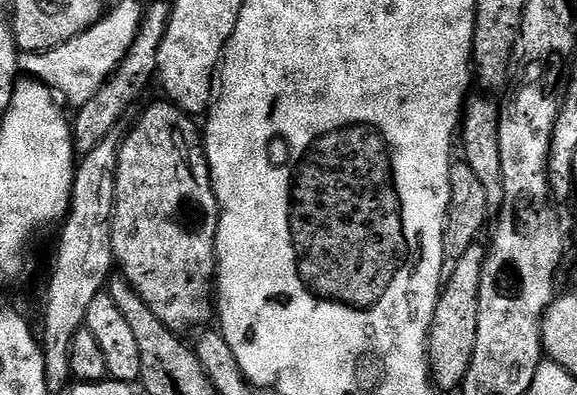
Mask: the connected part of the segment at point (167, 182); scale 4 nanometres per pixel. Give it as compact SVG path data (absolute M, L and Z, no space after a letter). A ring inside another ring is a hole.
M162 102L163 104L153 104L141 117L137 120L137 125L126 134L125 140L120 141L121 153L119 154L119 162L117 163L117 201L113 207L113 258L116 267L119 269L120 275L125 279L130 286L135 290L135 294L139 294L139 298L143 298L143 302L147 302L147 306L151 306L151 311L154 312L155 318L159 318L159 322L163 322L167 327L172 328L174 332L181 334L184 333L184 328L189 328L192 324L201 324L197 326L205 326L210 323L211 317L215 312L215 277L217 274L217 227L219 226L219 218L221 217L221 211L217 205L217 191L213 189L213 179L209 173L209 163L205 157L205 142L203 139L202 129L199 127L198 122L192 115L184 112L183 109L179 109L176 105L170 102Z

